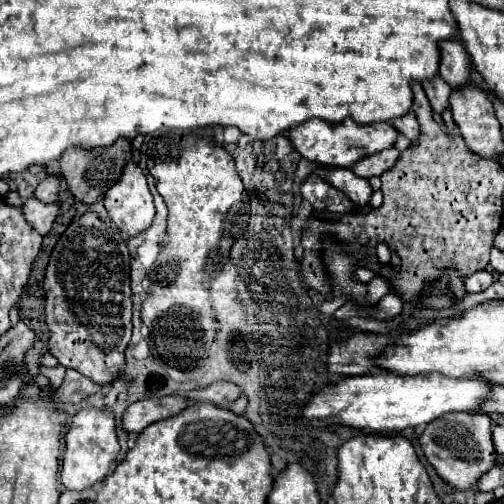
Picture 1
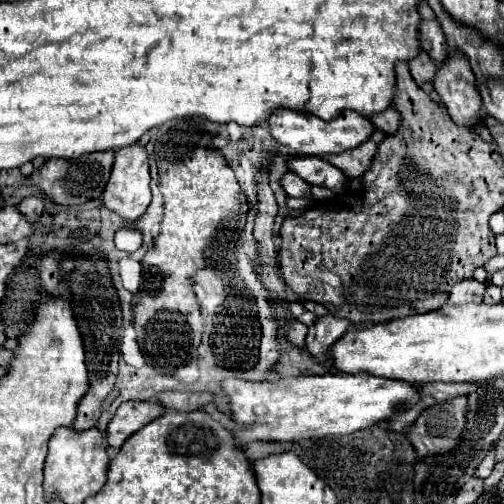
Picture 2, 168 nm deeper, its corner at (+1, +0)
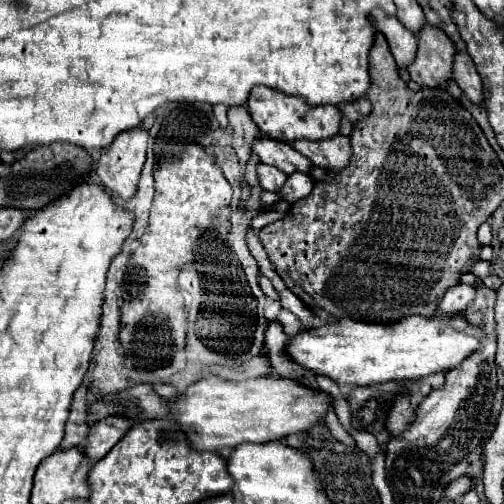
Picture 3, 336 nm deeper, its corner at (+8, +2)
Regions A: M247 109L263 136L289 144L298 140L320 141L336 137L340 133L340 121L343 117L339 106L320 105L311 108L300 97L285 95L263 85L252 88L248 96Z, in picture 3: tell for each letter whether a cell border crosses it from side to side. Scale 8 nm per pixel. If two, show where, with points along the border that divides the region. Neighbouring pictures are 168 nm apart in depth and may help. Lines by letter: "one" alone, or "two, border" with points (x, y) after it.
A: one

